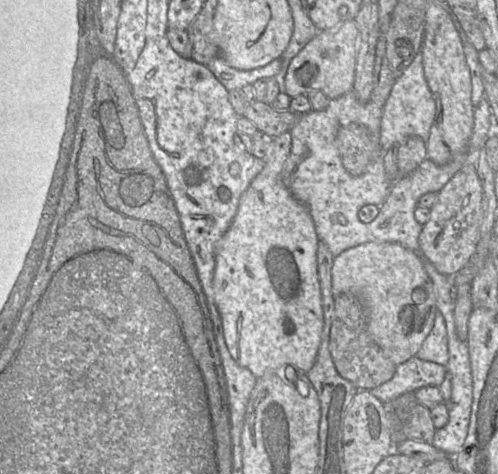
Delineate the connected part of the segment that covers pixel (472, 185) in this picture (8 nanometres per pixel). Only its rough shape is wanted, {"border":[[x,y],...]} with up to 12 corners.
{"border":[[465,163],[438,192],[419,246],[456,275],[475,252],[482,185]]}

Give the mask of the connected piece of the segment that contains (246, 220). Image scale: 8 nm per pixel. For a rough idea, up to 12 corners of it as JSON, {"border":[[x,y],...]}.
{"border":[[274,137],[216,249],[234,361],[307,374],[319,238]]}

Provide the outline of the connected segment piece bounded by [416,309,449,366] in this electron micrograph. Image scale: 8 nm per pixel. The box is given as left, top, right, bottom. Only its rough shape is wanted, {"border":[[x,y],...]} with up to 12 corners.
{"border":[[438,311],[416,356],[446,366],[447,330]]}

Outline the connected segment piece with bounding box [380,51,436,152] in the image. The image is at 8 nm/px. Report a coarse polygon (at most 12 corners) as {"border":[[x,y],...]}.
{"border":[[420,51],[384,105],[381,150],[427,141],[436,103]]}

